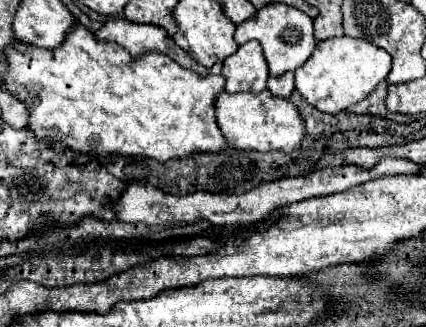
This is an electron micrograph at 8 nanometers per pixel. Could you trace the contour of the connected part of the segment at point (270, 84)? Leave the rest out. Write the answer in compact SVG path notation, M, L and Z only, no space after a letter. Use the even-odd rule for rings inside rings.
M287 72L287 74L281 74L277 78L269 78L267 80L267 88L277 96L277 98L289 98L291 92L295 90L295 80L293 80L293 74Z

